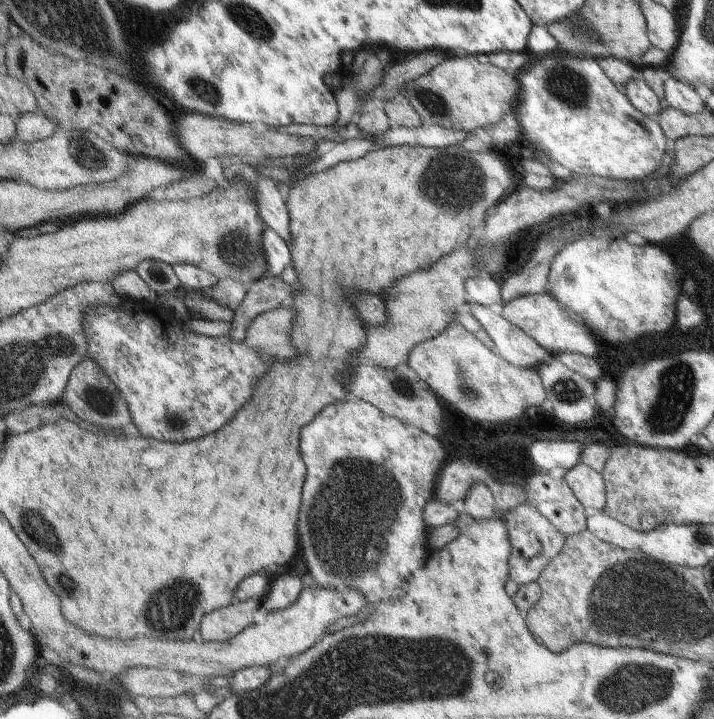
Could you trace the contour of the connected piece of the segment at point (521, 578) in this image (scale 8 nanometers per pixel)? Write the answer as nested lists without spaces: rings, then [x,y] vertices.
[[[521,503],[515,509],[507,510],[500,520],[506,523],[510,532],[512,550],[508,559],[513,580],[520,586],[536,581],[545,566],[562,552],[567,536],[562,534],[539,510],[530,503]]]

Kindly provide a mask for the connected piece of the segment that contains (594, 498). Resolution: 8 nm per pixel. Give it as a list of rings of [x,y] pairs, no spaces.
[[[578,463],[563,476],[584,507],[602,512],[605,505],[604,479],[601,473]]]

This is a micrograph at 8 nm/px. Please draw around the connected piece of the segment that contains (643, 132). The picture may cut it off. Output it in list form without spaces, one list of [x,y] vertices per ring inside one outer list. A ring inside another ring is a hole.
[[[558,50],[540,59],[528,71],[522,70],[516,76],[521,91],[514,108],[514,114],[521,125],[521,138],[528,140],[531,154],[538,155],[548,163],[562,164],[574,174],[638,181],[656,172],[664,164],[667,136],[658,122],[638,110],[627,95],[616,88],[597,62],[590,57],[573,57]]]

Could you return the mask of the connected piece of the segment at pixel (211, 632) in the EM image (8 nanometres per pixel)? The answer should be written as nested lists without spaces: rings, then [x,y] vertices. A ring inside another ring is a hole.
[[[246,600],[229,604],[214,612],[204,614],[200,634],[204,641],[223,643],[233,639],[246,627],[254,625],[254,612],[261,607],[260,600]]]

